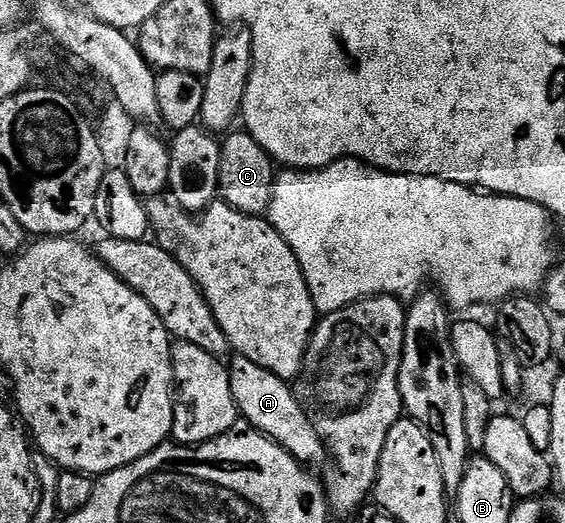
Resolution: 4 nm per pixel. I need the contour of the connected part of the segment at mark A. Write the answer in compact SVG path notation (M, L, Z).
M235 354L234 360L229 360L230 388L232 397L238 406L239 416L247 419L249 426L267 435L272 441L276 441L293 459L303 465L318 463L327 458L326 446L322 444L322 438L312 429L308 417L302 406L298 404L298 396L294 394L294 388L287 380L268 373L260 365L248 361L243 355Z

